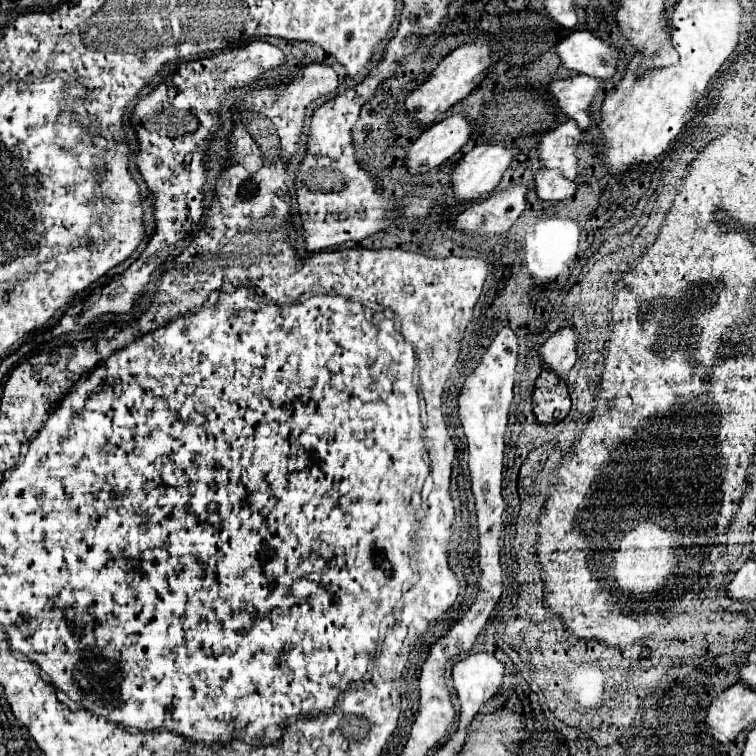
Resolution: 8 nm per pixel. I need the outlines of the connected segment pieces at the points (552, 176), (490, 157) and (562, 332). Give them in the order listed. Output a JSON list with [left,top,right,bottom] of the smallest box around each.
[[535,168,577,200],[451,144,515,200],[541,326,577,376]]

